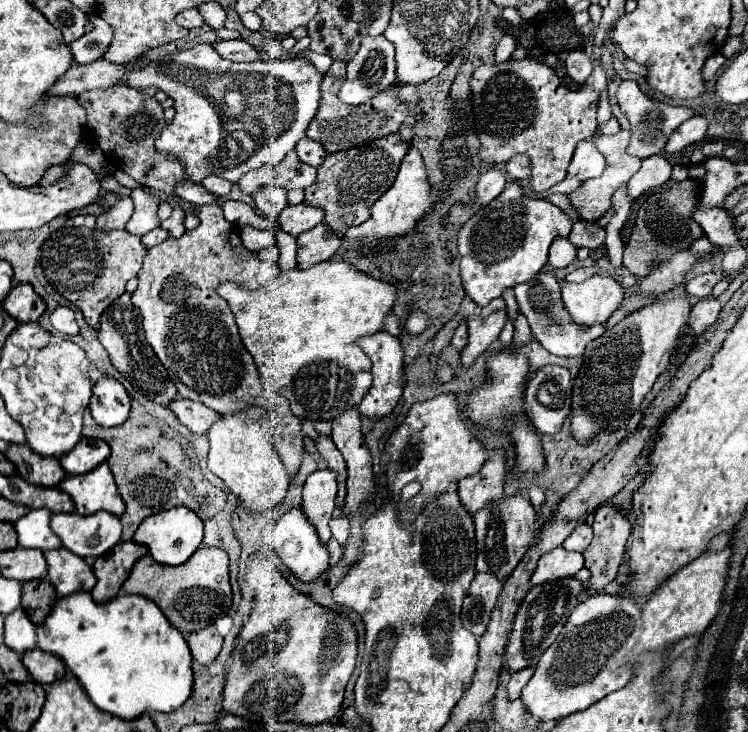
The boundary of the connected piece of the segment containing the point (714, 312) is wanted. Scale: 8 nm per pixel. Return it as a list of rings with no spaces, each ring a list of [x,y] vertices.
[[[708,296],[704,300],[700,300],[692,312],[690,312],[690,318],[688,318],[688,326],[694,330],[694,336],[700,338],[712,324],[714,320],[718,318],[718,312],[720,312],[720,302],[718,298],[714,296]]]

